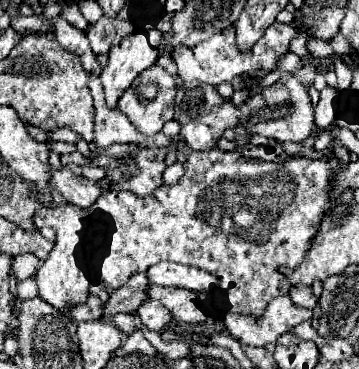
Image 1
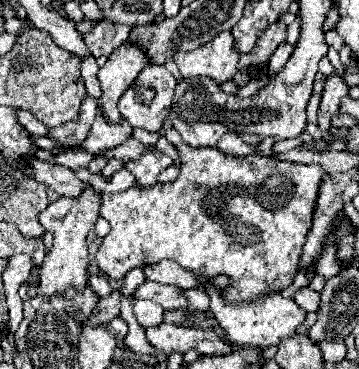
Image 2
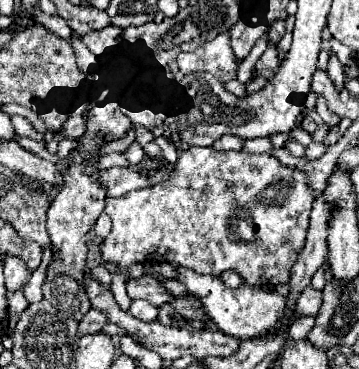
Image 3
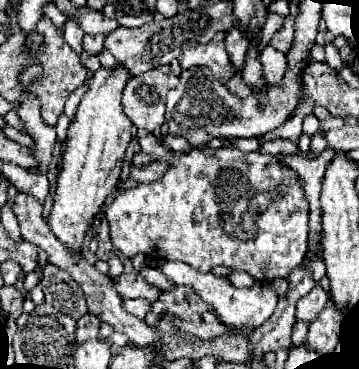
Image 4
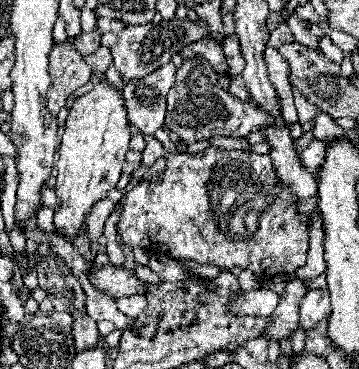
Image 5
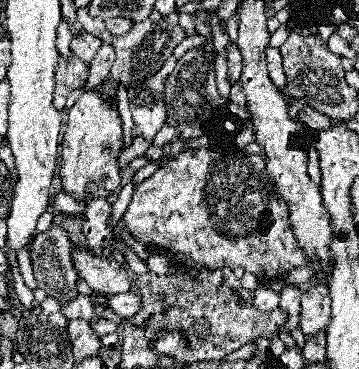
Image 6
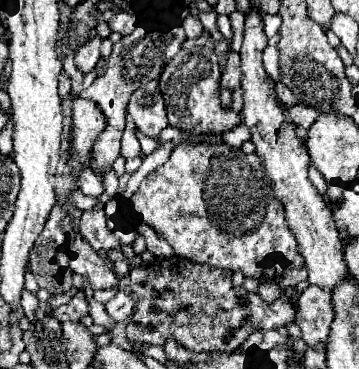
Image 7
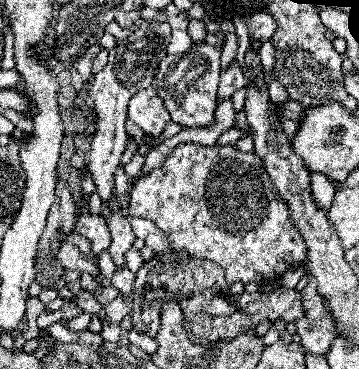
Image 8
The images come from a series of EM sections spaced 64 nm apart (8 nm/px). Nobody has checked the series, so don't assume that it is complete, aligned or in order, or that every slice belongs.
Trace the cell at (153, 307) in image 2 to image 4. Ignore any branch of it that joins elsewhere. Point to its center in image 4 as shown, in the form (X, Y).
(137, 308)

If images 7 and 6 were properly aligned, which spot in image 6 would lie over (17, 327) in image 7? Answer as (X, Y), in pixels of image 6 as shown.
(17, 327)

